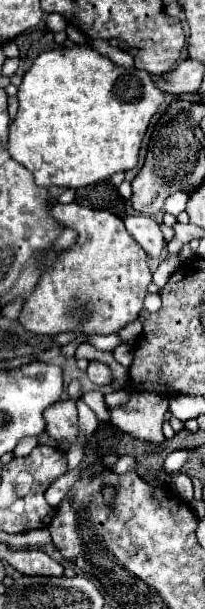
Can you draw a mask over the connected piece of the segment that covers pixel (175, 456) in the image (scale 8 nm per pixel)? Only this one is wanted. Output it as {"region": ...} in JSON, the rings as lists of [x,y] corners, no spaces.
{"region":[[[170,453],[168,459],[164,461],[162,469],[164,469],[166,473],[178,473],[180,467],[182,467],[182,463],[186,461],[186,457],[188,457],[188,453]]]}

